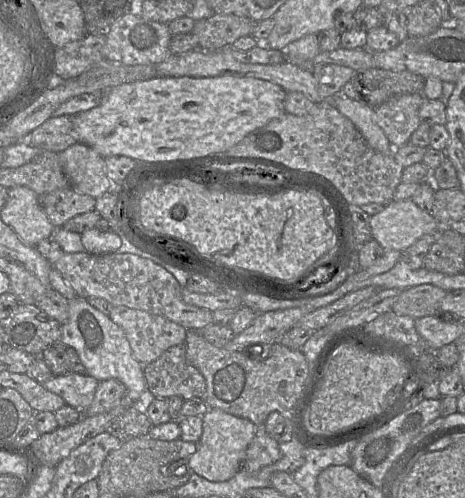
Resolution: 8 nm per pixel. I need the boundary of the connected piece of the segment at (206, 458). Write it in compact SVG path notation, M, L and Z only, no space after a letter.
M209 408L202 420L203 432L197 442L196 452L189 458L190 468L211 482L227 481L242 467L246 450L256 433L256 425L246 418L234 416L218 408Z

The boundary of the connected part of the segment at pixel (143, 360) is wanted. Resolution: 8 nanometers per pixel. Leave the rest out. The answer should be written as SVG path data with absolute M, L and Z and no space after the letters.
M113 306L109 317L123 330L133 356L142 365L152 363L170 347L186 341L186 328L159 315Z

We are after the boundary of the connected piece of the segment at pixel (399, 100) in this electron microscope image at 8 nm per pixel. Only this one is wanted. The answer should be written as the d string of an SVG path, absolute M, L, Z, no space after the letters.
M422 93L400 94L374 108L376 123L383 129L394 148L407 144L422 123L419 109L424 98Z

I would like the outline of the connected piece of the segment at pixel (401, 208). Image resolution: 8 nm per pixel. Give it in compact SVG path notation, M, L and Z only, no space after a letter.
M411 199L391 201L380 213L370 217L374 238L384 250L403 252L421 237L441 228L435 217Z

